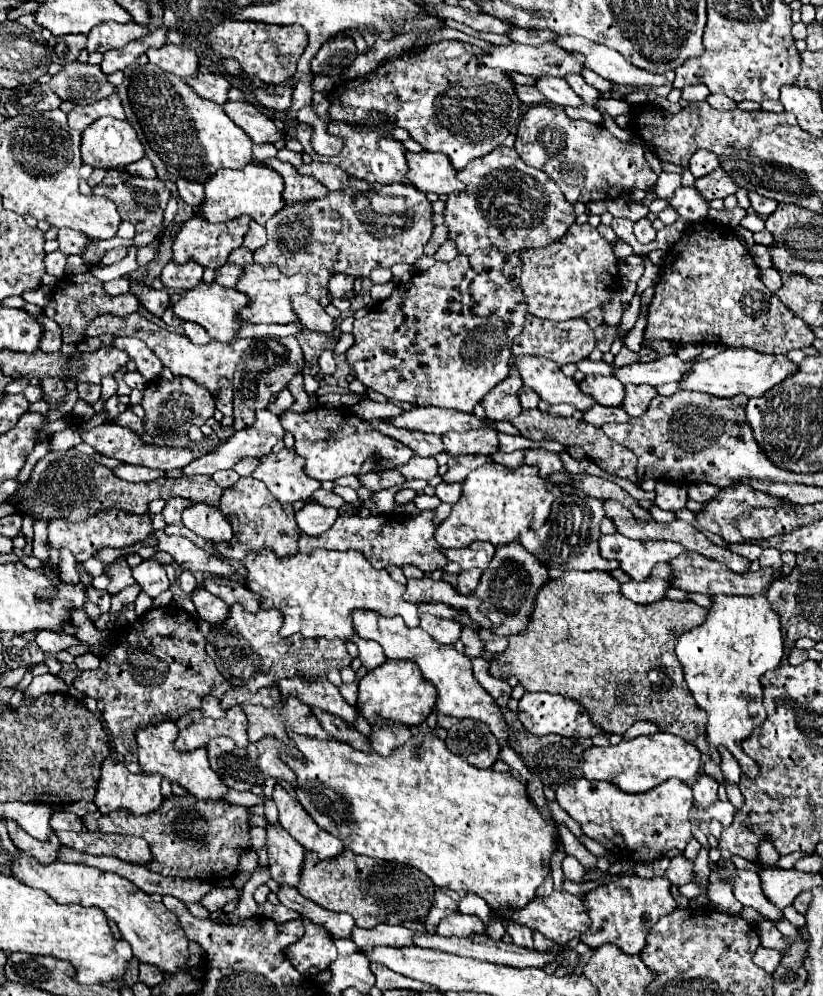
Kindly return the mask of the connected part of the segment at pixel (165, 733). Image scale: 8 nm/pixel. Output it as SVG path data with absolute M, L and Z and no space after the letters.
M162 722L158 726L150 726L148 730L138 730L136 740L138 740L138 762L140 762L140 768L146 774L160 774L162 778L170 780L170 784L184 786L194 798L214 800L214 802L224 800L224 794L230 788L210 768L206 748L194 750L194 754L182 754L180 750L174 748L174 740L176 738L178 738L178 728L176 728L174 722Z

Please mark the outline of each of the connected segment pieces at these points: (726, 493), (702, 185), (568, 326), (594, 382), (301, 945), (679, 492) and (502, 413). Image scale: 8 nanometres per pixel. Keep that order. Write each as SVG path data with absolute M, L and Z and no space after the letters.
M734 484L722 490L714 500L708 502L708 506L698 512L698 522L704 530L714 532L722 536L728 544L736 542L750 542L756 544L754 540L748 540L740 534L736 528L736 520L740 512L748 512L754 508L764 508L764 506L782 506L788 500L784 498L774 498L766 492L754 490L750 484Z
M716 168L714 172L702 176L696 180L694 184L700 194L704 194L704 198L708 200L714 200L714 198L726 198L730 194L736 194L738 190L738 184L730 178L730 174L724 170L724 168Z
M528 314L524 330L512 346L512 354L514 356L520 356L520 354L544 356L544 358L554 360L558 366L564 366L564 364L578 364L580 360L588 358L588 354L594 350L594 346L596 346L594 332L582 318L578 318L578 320L574 318L568 322L550 322L550 320L542 320L538 316Z
M586 376L584 382L580 382L580 390L604 406L620 406L624 400L624 384L618 382L618 378Z
M306 917L301 919L306 934L300 938L300 942L288 946L286 954L300 974L314 978L320 970L328 968L336 960L338 952L334 948L334 936L324 926L318 926Z
M658 482L656 484L656 500L654 502L662 510L678 512L678 510L686 508L686 502L688 502L686 486L684 484L676 484L676 482Z
M516 368L510 370L510 376L504 378L486 398L482 398L482 406L490 420L512 420L522 412L518 392L522 388L522 378Z

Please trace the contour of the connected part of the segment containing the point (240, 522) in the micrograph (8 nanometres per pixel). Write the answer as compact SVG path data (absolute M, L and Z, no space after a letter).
M240 478L232 488L228 488L222 494L220 510L234 530L234 538L230 540L230 544L218 544L222 556L244 562L244 558L248 558L250 554L260 554L266 548L272 550L278 558L290 558L298 552L300 528L294 520L292 504L280 504L256 478Z

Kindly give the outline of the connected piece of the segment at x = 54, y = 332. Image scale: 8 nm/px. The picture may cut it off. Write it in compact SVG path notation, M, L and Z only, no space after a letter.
M38 316L38 320L46 328L46 336L42 336L42 348L40 350L44 350L44 352L60 352L60 348L64 344L60 326L54 320L46 318L46 316Z

